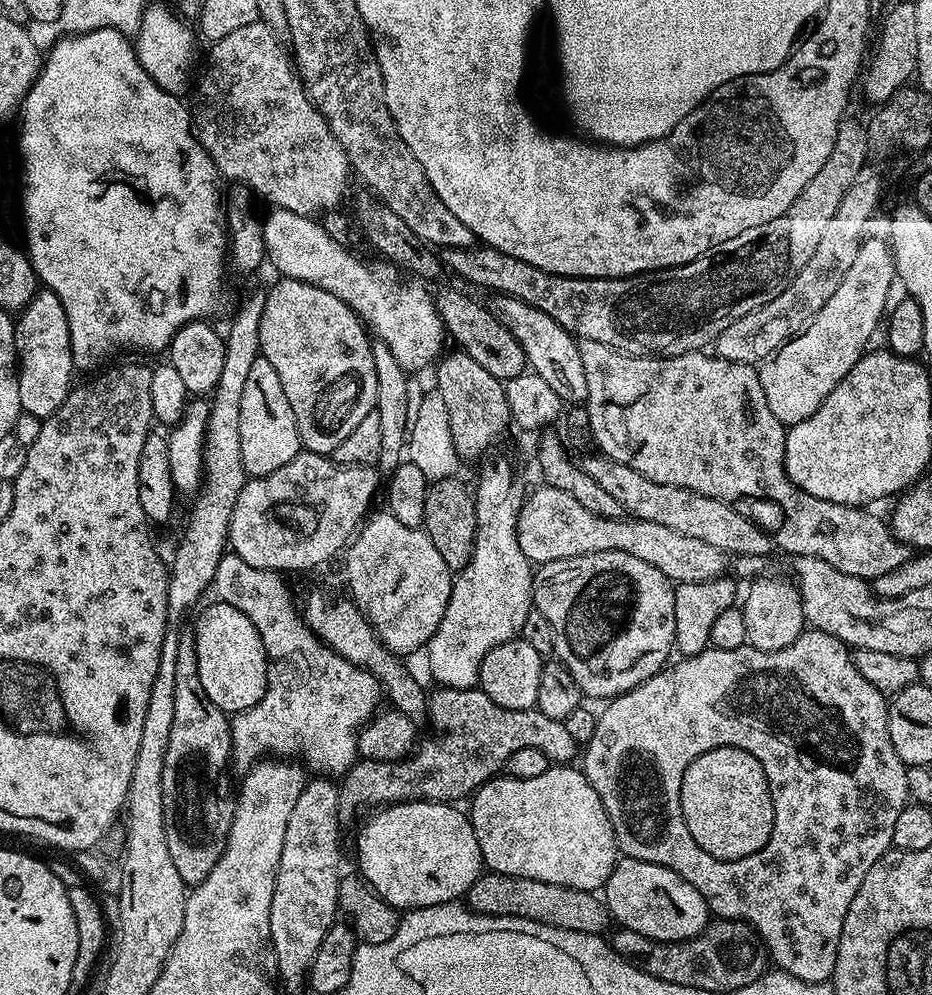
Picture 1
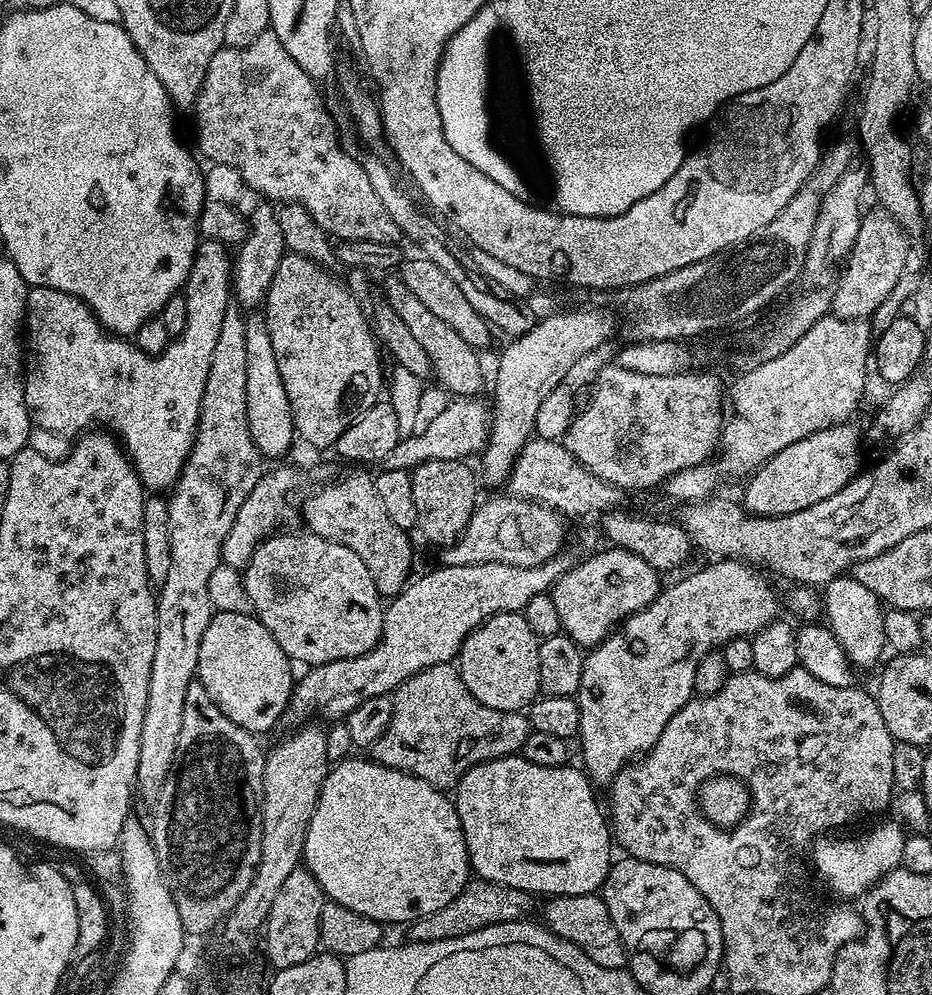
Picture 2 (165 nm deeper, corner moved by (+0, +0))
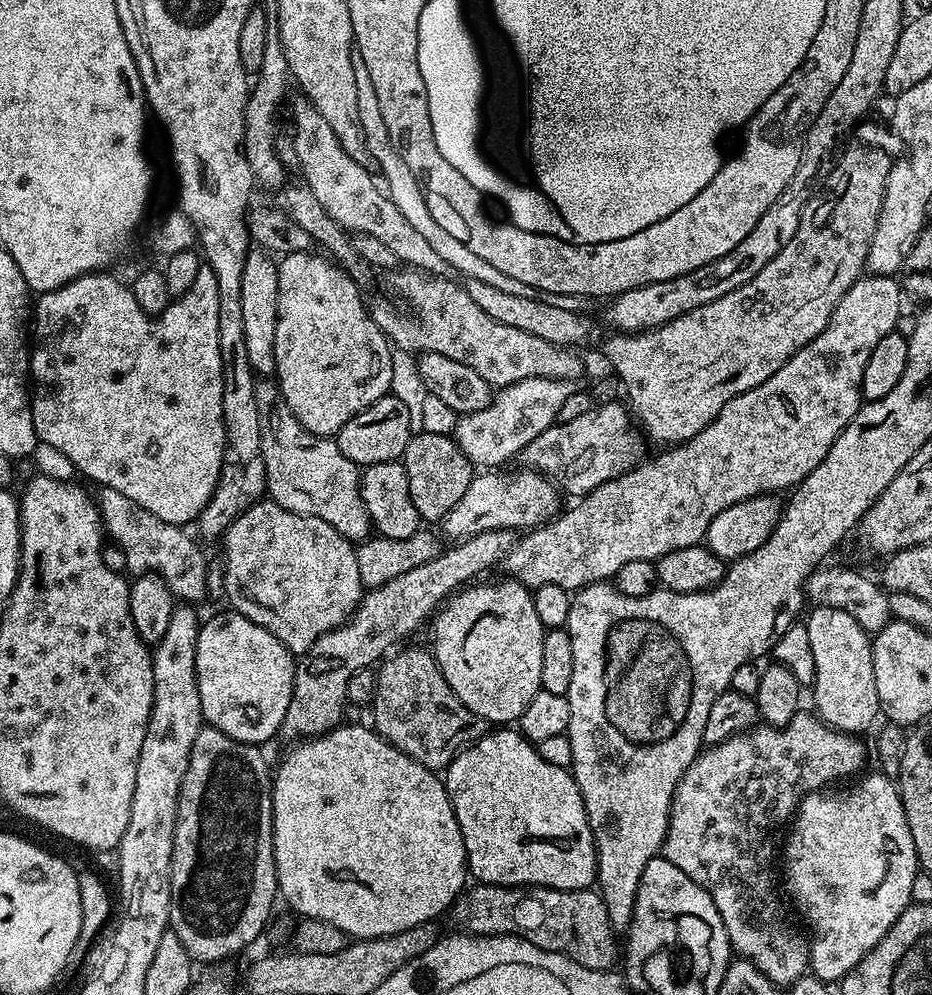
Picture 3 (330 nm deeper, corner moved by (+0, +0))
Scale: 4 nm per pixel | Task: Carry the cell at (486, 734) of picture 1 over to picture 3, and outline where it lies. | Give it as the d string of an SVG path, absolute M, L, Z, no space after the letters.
M401 647L399 650L396 650L401 650L401 652L393 651L391 655L375 669L376 689L372 695L370 705L370 720L371 716L373 720L371 723L374 725L374 731L377 732L383 740L390 742L394 748L402 750L410 758L414 758L414 762L418 762L422 766L433 770L447 769L448 763L450 763L461 750L486 735L490 725L488 721L483 720L482 717L474 715L472 711L456 697L454 690L450 690L450 686L442 674L442 670L436 665L436 657L432 655L427 647L403 648L404 647Z

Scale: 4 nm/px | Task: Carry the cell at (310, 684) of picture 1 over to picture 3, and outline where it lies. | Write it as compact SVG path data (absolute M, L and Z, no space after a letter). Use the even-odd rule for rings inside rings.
M100 488L98 507L102 527L107 539L120 547L124 555L124 564L132 574L155 572L170 586L172 595L180 602L196 602L209 595L206 574L209 557L191 540L184 536L185 529L179 524L162 522L162 518L154 518L150 510L142 510L138 502L118 494L118 490ZM100 494L100 496L99 496Z

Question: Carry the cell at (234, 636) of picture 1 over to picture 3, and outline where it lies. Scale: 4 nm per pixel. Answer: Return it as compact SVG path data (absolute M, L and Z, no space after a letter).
M225 610L217 616L205 619L200 626L196 643L196 677L198 678L198 698L202 698L202 714L211 727L222 730L238 742L257 746L279 733L282 718L286 718L286 706L290 706L290 694L294 690L296 660L288 647L270 630L250 622L241 612Z

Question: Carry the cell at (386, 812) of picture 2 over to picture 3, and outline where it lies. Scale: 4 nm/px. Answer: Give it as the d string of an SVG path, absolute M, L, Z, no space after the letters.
M341 723L338 728L331 728L324 736L314 736L303 739L296 745L286 756L280 760L280 765L275 765L274 775L272 776L272 845L274 846L274 862L276 863L276 887L279 895L284 896L284 900L297 913L297 917L306 920L317 920L318 922L330 922L330 926L338 926L338 930L342 930L350 938L356 940L369 940L370 938L382 938L386 934L398 934L402 930L410 930L419 924L431 924L439 921L439 916L449 911L452 905L456 903L457 896L465 891L466 883L469 879L470 873L468 871L468 855L466 854L466 846L462 842L462 830L458 826L458 818L452 809L452 803L448 797L448 792L444 788L443 779L433 769L422 766L418 762L414 762L414 758L410 758L402 750L394 748L390 742L386 742L375 732L371 727L364 728L363 723L346 724Z

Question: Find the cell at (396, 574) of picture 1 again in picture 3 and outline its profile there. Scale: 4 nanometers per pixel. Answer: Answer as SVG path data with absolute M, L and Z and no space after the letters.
M270 378L257 379L254 386L254 402L260 415L260 437L262 438L262 458L266 466L266 492L275 504L303 516L317 516L322 522L330 522L338 534L346 539L359 542L369 539L373 531L372 519L366 514L366 508L360 497L361 469L342 450L338 450L335 439L316 436L303 428L294 418L289 408L284 407L284 399L276 382Z

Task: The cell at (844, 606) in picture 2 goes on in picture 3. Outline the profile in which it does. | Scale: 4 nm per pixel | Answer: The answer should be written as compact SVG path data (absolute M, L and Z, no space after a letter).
M819 606L813 607L811 610L812 613L810 613L811 611L807 613L808 620L806 616L806 627L816 667L816 679L814 687L811 689L811 691L813 690L812 696L816 699L815 715L819 716L829 728L834 728L838 732L863 733L863 728L870 727L875 722L876 716L881 715L878 686L874 686L873 637L846 610Z

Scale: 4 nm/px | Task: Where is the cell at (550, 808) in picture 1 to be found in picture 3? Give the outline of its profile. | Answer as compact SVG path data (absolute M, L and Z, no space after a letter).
M504 726L499 730L489 731L483 738L476 740L457 754L448 763L442 776L444 788L452 803L454 814L458 818L458 826L462 830L462 842L466 846L468 855L468 871L473 881L482 884L501 884L511 888L531 886L534 888L557 888L558 890L578 890L579 888L591 889L596 884L596 839L592 836L590 822L586 818L586 810L582 802L582 794L576 785L576 779L567 768L553 766L552 763L542 759L538 754L535 744L521 736L519 731Z

